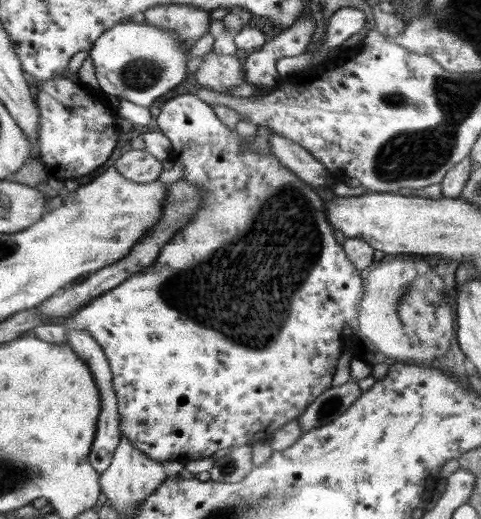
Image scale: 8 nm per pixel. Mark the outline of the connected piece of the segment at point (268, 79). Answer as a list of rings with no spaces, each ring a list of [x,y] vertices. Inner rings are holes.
[[[306,16],[296,20],[296,24],[292,24],[274,39],[265,42],[264,46],[251,53],[244,62],[247,83],[257,86],[260,94],[274,90],[280,79],[276,62],[280,58],[302,55],[315,32],[314,18]]]

